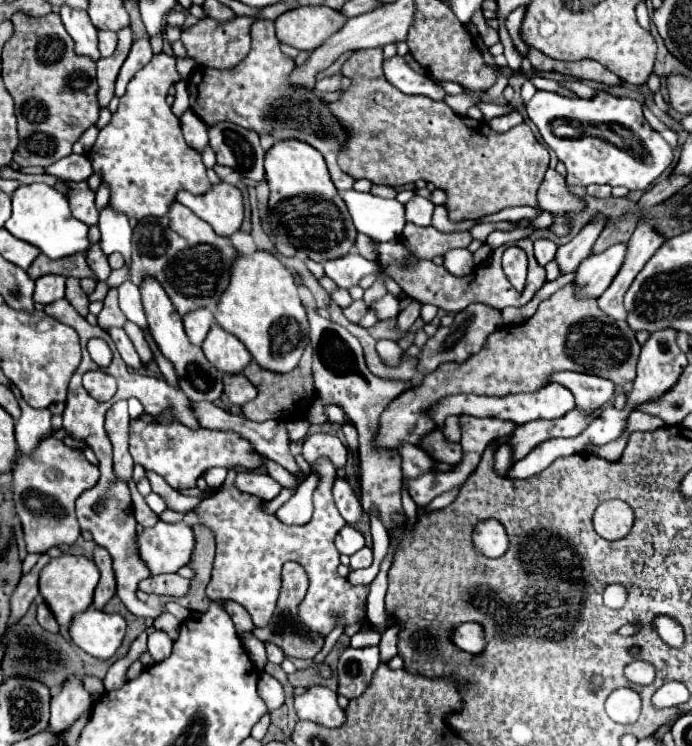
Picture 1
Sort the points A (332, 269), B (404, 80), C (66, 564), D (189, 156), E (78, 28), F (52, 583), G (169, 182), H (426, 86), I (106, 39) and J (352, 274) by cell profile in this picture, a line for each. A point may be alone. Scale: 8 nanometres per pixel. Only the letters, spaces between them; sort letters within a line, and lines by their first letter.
A J
B H
C F
D G
E
I

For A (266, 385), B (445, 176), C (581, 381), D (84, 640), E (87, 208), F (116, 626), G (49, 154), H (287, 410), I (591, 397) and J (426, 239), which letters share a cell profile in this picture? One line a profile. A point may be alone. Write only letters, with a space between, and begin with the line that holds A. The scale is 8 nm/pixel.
A H
B
C I
D F
E
G
J

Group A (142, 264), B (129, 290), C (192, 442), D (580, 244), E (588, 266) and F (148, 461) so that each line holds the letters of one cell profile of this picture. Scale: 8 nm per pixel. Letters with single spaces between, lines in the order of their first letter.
A
B
C F
D
E

